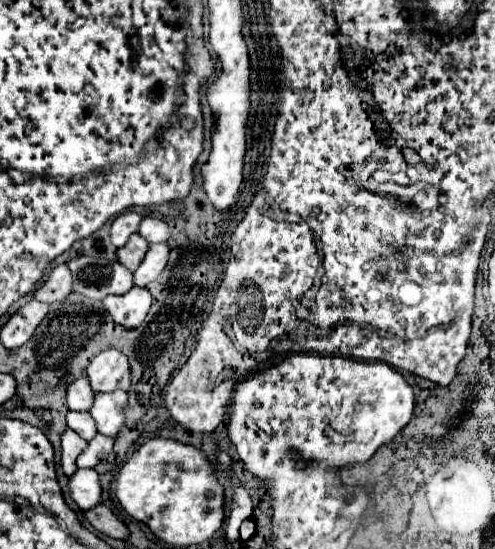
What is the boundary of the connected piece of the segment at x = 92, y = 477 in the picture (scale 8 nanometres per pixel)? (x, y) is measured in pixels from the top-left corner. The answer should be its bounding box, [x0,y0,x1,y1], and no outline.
[69,469,101,511]

